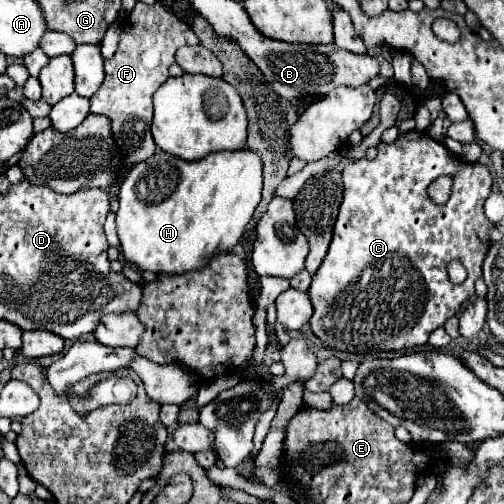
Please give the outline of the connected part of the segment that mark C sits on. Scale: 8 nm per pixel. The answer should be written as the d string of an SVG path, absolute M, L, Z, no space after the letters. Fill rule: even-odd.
M410 131L410 133L402 133L398 135L398 139L394 143L380 143L378 145L378 155L376 159L368 161L368 159L358 159L358 161L352 161L344 167L342 171L342 181L344 181L344 201L340 205L340 213L338 213L338 219L336 219L336 225L334 225L334 237L332 237L332 243L330 243L330 249L328 249L328 255L324 257L320 269L312 275L312 283L310 283L310 289L308 289L308 295L312 299L312 305L314 305L314 315L310 319L310 327L312 327L312 333L316 337L320 337L328 347L336 349L336 351L348 351L348 353L362 353L362 355L368 355L368 353L376 353L376 351L400 351L400 349L412 349L412 347L420 347L420 345L426 345L430 333L438 327L442 327L446 323L446 319L450 319L452 315L456 315L456 311L462 307L462 303L466 299L470 299L476 291L474 291L474 281L482 275L482 259L486 257L486 251L490 247L490 237L488 237L488 229L494 227L494 223L490 223L484 215L484 201L488 199L488 195L492 193L492 177L490 177L490 171L480 165L480 163L454 163L450 161L450 157L446 155L446 147L440 145L438 141L434 141L430 135L422 133L422 131ZM440 175L452 175L454 177L454 185L452 185L452 195L450 199L444 203L444 205L436 205L432 203L432 199L428 197L426 189L428 185L438 179ZM452 259L460 259L464 263L464 267L468 269L468 279L460 285L454 285L450 283L448 279L448 271L446 271L446 265L452 261Z

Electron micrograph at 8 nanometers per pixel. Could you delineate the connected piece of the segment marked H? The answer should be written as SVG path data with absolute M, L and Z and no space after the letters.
M252 149L214 151L198 161L182 161L164 151L156 151L150 159L138 163L122 181L120 209L116 213L116 229L124 257L140 271L184 273L200 269L212 255L232 251L240 241L262 191L262 159Z

